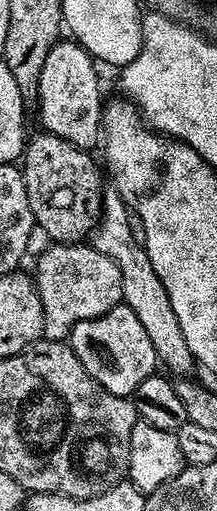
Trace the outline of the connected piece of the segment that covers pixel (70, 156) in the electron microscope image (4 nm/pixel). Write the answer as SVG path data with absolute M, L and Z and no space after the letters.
M42 130L39 133L39 136L31 135L27 139L26 151L20 157L24 186L28 190L28 206L34 215L35 225L43 227L50 235L51 241L59 244L76 244L85 241L102 217L103 173L100 168L98 173L98 168L90 157L93 155L87 149L72 146L72 142L64 142L64 138L56 138L48 131Z

